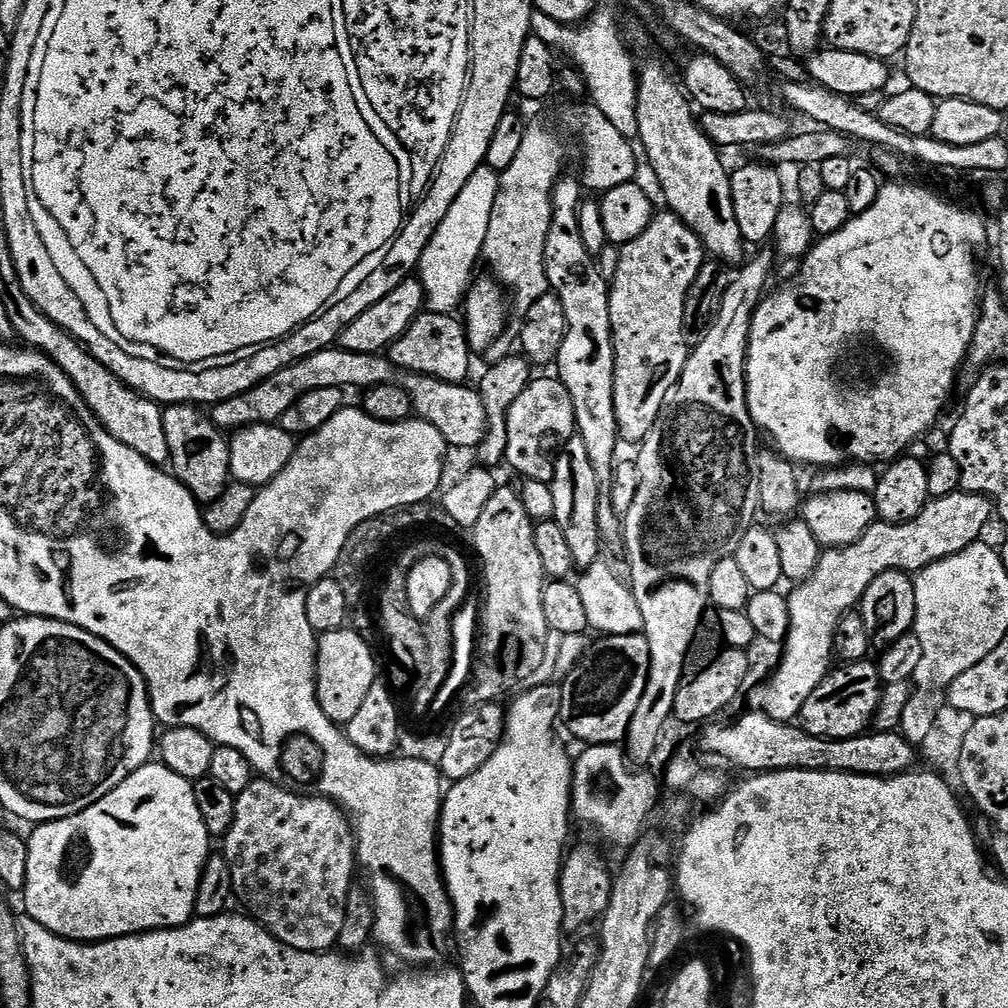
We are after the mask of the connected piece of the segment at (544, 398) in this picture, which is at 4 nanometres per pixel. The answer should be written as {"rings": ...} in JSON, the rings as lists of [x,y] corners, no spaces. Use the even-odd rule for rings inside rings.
{"rings":[[[557,377],[534,378],[529,381],[526,390],[514,400],[506,418],[505,463],[516,470],[523,479],[550,483],[558,453],[576,432],[574,406],[569,391],[562,386]]]}

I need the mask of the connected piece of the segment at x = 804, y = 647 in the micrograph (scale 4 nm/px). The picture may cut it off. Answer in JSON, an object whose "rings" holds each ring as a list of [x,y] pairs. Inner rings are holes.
{"rings":[[[959,490],[948,497],[929,499],[922,514],[910,522],[875,522],[851,544],[821,551],[812,577],[799,581],[793,587],[796,589],[787,593],[790,622],[788,639],[782,645],[784,653],[768,684],[753,694],[751,707],[775,720],[795,721],[806,698],[814,694],[830,671],[828,662],[834,656],[832,643],[838,622],[859,605],[870,582],[883,572],[915,574],[942,558],[966,550],[966,546],[983,537],[980,535],[993,516],[994,505],[987,496]]]}

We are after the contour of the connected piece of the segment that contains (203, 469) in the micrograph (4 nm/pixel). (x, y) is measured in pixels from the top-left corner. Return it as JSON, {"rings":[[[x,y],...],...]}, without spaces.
{"rings":[[[169,404],[163,409],[171,471],[201,505],[207,506],[220,497],[229,483],[230,450],[229,437],[216,427],[211,415],[200,412],[203,411],[191,404]]]}

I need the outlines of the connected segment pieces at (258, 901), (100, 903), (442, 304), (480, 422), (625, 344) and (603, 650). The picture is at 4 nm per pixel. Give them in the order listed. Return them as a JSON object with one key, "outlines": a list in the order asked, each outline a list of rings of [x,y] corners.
{"outlines":[[[[253,778],[250,786],[246,786],[246,790],[242,790],[242,794],[238,794],[235,798],[234,822],[222,838],[222,844],[224,844],[222,855],[224,861],[230,866],[233,897],[244,903],[243,911],[247,915],[251,916],[257,924],[261,924],[271,936],[278,938],[286,946],[299,952],[326,952],[335,949],[342,934],[342,918],[346,918],[348,891],[354,887],[352,871],[357,871],[358,868],[356,838],[344,809],[326,796],[305,796],[299,792],[287,792],[286,789],[280,788],[274,782],[263,778]]],[[[159,762],[142,765],[134,774],[130,774],[106,798],[98,798],[94,806],[86,806],[78,814],[70,814],[70,818],[58,818],[45,824],[35,825],[31,829],[32,836],[27,837],[28,857],[26,858],[26,886],[22,893],[24,909],[31,920],[37,920],[46,930],[56,936],[64,936],[68,940],[81,942],[99,942],[113,940],[119,936],[138,936],[141,932],[156,932],[160,928],[181,928],[193,919],[196,910],[198,882],[202,878],[204,863],[208,861],[210,837],[206,825],[202,822],[202,814],[198,810],[198,802],[194,802],[193,781],[182,778],[182,774],[174,774],[167,766]]],[[[492,169],[475,171],[459,191],[458,197],[454,198],[450,210],[446,210],[446,218],[442,218],[434,230],[426,250],[422,250],[418,279],[424,291],[424,307],[427,311],[450,316],[463,305],[473,279],[472,267],[476,263],[479,265],[484,255],[486,229],[490,226],[490,214],[494,211],[499,182],[499,173]]],[[[404,374],[401,377],[398,383],[406,390],[406,394],[410,394],[413,413],[419,419],[430,422],[430,426],[434,426],[434,430],[442,434],[447,444],[454,447],[479,449],[485,436],[489,435],[490,429],[486,406],[475,387],[467,388],[469,385],[464,382],[451,384],[440,380],[437,376]]],[[[671,210],[657,211],[650,226],[638,238],[620,248],[617,273],[610,281],[610,326],[614,342],[614,410],[622,429],[623,439],[639,442],[646,438],[650,426],[662,410],[666,394],[680,380],[688,361],[690,346],[684,341],[684,303],[686,294],[698,278],[698,270],[706,263],[704,243],[698,234],[684,224]]],[[[643,633],[603,635],[591,641],[581,659],[561,681],[558,718],[563,729],[565,726],[588,746],[621,743],[645,692],[648,672],[649,642]]]]}

